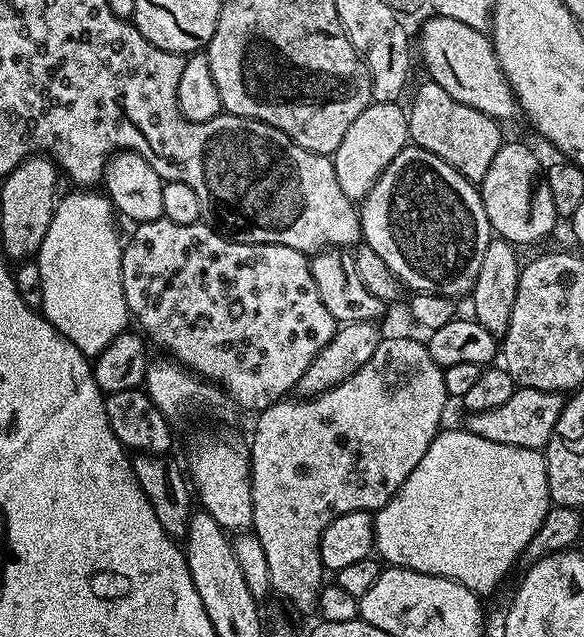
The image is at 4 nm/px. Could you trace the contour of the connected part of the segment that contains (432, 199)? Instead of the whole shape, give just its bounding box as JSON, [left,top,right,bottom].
[358,144,494,299]

